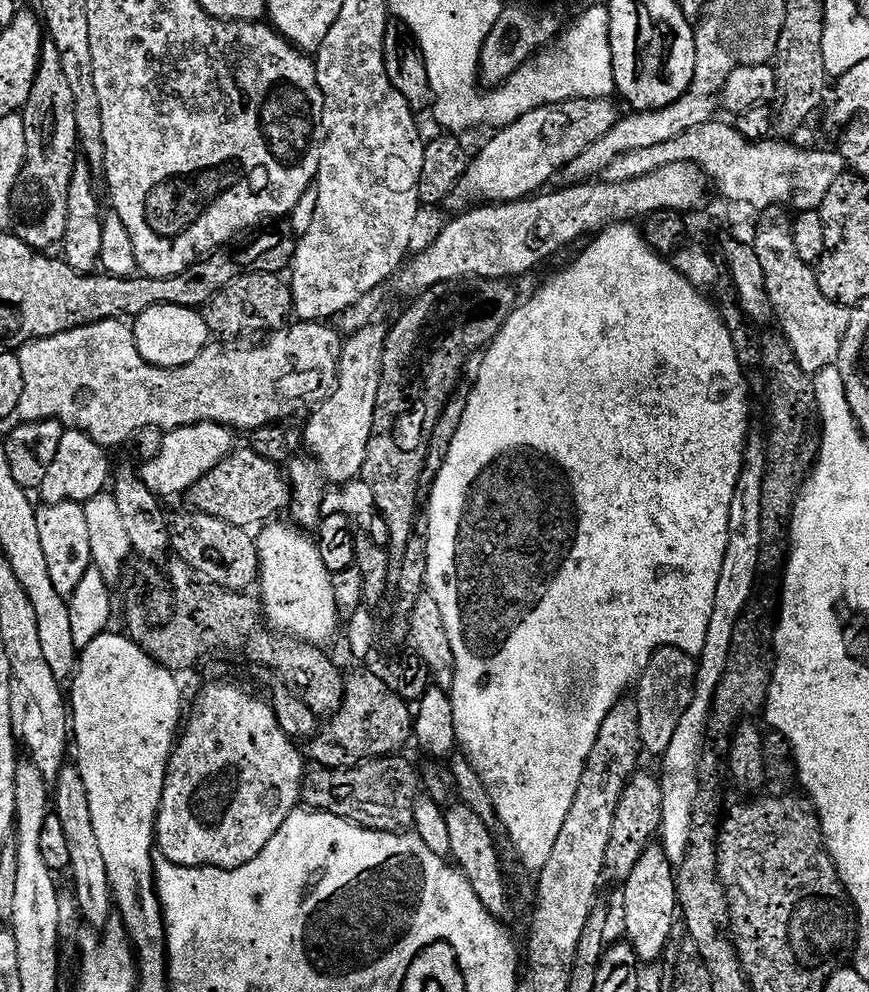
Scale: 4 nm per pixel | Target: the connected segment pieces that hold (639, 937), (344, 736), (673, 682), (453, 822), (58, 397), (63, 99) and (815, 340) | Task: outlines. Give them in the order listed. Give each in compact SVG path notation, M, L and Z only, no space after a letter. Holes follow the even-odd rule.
M651 844L627 872L629 874L622 892L625 939L631 945L637 959L650 964L663 952L674 926L678 910L675 871L663 847Z
M356 672L344 682L344 697L337 712L332 713L328 724L307 741L306 756L313 765L321 768L353 768L365 760L390 756L401 751L404 743L413 739L413 709L409 703L390 690L383 675Z
M659 648L650 658L648 665L640 672L640 679L635 681L634 684L637 734L640 737L640 746L645 753L653 752L656 758L663 757L666 746L670 746L670 738L674 738L674 730L678 726L678 718L682 707L680 691L683 688L685 691L686 681L690 676L688 660L689 657L682 650Z
M459 802L451 803L445 809L445 820L450 839L450 856L455 867L466 877L477 900L489 913L495 916L506 908L506 886L500 868L500 858L494 840L488 830L489 825L469 807Z
M103 320L72 328L45 340L34 340L18 349L22 384L15 415L24 422L57 420L65 429L86 433L105 450L112 450L119 444L120 447L127 445L128 436L134 434L134 430L171 430L201 424L204 420L233 430L241 428L244 434L248 434L254 428L286 422L284 420L298 415L307 406L314 408L324 400L323 391L331 383L342 344L341 333L335 327L328 327L332 326L324 322L296 322L271 333L264 345L256 344L253 348L209 346L194 358L194 362L181 368L156 368L141 359L136 352L132 329L124 320ZM256 376L264 377L256 384Z
M54 50L41 55L40 68L32 82L30 98L22 109L26 132L26 158L22 170L18 174L18 182L12 191L10 213L12 225L10 231L22 242L37 250L52 250L61 243L64 236L64 202L68 194L68 179L78 160L78 137L76 135L76 115L74 114L74 94L70 94L70 85L66 82L66 74L60 69L60 59Z
M783 207L763 209L762 215L756 220L756 243L754 245L758 263L762 266L764 275L764 289L768 291L768 302L772 306L775 319L780 319L779 331L790 342L794 352L796 364L803 372L815 374L823 368L830 368L835 365L836 355L844 341L844 335L848 329L848 323L852 317L847 307L839 304L831 304L824 299L820 288L816 285L816 273L809 265L806 265L798 258L798 252L794 250L792 238L792 220L784 213Z

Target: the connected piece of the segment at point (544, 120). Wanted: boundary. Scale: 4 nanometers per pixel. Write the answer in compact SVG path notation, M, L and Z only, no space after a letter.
M608 98L600 100L567 100L561 104L547 104L541 108L530 110L530 114L522 114L522 118L515 120L513 124L507 124L505 128L493 131L492 136L480 148L477 156L473 155L468 162L468 169L462 174L462 178L452 189L447 198L447 207L455 210L468 210L473 206L491 206L493 204L508 204L511 200L526 200L529 196L539 193L547 180L559 177L563 168L582 150L594 146L598 138L602 138L616 125L618 113Z

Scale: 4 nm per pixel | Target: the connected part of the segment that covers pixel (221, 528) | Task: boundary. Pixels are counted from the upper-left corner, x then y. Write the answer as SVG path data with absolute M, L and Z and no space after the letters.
M187 510L180 512L167 519L169 549L172 554L176 554L179 560L186 568L190 569L208 584L222 586L224 589L232 591L245 591L252 583L255 583L259 575L259 556L253 535L243 528L234 527L222 519L197 512Z

